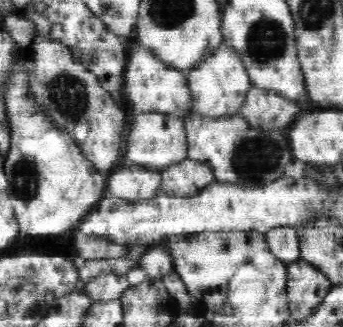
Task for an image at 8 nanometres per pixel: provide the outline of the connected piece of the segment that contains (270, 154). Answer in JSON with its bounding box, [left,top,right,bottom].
[183,112,293,187]

